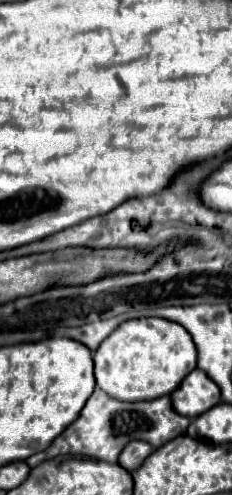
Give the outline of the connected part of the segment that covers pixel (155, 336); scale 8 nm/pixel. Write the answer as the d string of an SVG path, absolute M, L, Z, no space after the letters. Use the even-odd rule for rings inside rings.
M148 317L124 321L110 333L94 355L96 385L122 401L146 401L172 395L182 379L196 369L196 345L190 333L168 319Z

